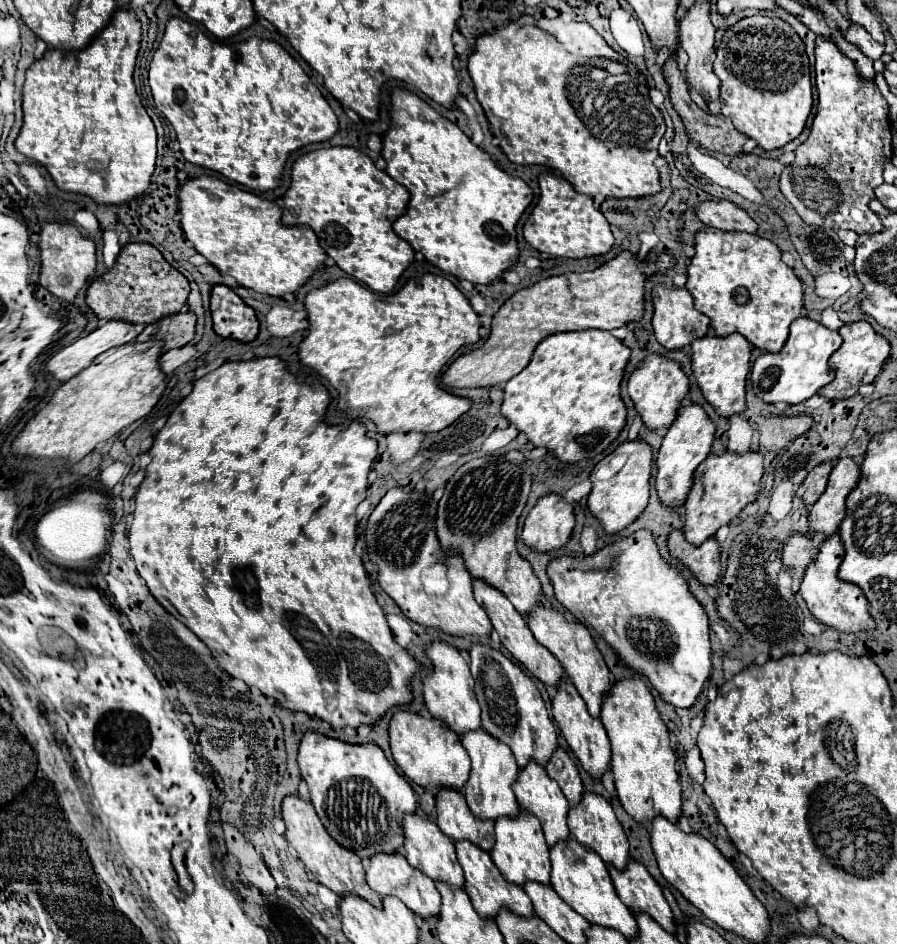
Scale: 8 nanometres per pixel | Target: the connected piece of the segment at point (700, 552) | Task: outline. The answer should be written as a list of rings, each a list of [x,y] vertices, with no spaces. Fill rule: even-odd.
[[[673,529],[667,539],[671,557],[681,559],[703,585],[713,585],[721,575],[719,543],[715,537],[707,537],[699,547],[687,543],[685,535]]]

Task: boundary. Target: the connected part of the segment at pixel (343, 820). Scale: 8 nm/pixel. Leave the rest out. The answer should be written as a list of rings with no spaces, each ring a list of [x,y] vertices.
[[[307,731],[301,739],[297,761],[301,777],[309,785],[317,815],[337,843],[363,859],[375,853],[393,853],[403,845],[401,821],[405,813],[417,809],[417,799],[409,781],[389,763],[377,743],[353,745],[317,731]]]

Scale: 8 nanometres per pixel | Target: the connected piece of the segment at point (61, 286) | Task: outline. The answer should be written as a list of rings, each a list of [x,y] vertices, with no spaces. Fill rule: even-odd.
[[[47,223],[41,229],[39,249],[41,249],[41,279],[39,279],[39,285],[43,285],[55,297],[73,303],[77,293],[81,291],[81,287],[85,287],[95,277],[95,269],[97,269],[95,243],[89,237],[81,235],[71,225]]]

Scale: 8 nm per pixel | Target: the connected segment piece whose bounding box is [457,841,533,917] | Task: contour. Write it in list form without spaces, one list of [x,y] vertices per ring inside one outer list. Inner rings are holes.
[[[457,841],[457,859],[459,859],[459,863],[461,863],[463,871],[465,871],[465,887],[463,889],[471,897],[471,903],[473,903],[475,911],[481,917],[493,917],[493,915],[497,915],[497,911],[501,907],[507,907],[513,913],[523,915],[523,917],[531,917],[533,915],[531,899],[525,895],[523,887],[519,887],[515,883],[509,883],[501,875],[501,871],[495,867],[495,863],[491,861],[491,855],[487,851],[479,849],[471,841]]]

